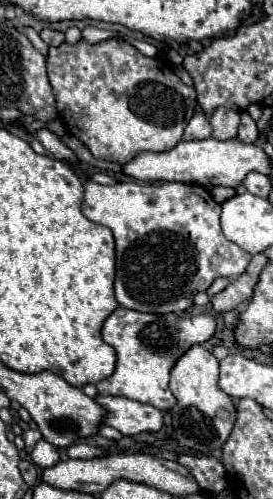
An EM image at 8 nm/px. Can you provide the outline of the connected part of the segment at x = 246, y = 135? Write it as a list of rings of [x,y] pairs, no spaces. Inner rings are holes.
[[[247,112],[241,114],[241,124],[239,124],[239,134],[237,134],[237,138],[239,138],[241,142],[245,142],[245,144],[257,142],[257,124],[255,124],[255,120],[253,120]]]

